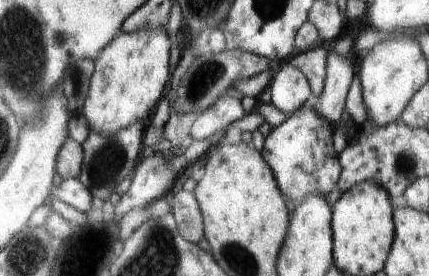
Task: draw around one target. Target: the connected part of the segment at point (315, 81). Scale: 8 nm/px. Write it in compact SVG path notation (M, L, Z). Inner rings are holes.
M327 45L316 46L306 51L298 51L287 61L291 66L301 70L307 77L312 93L320 97L324 89L329 48Z

